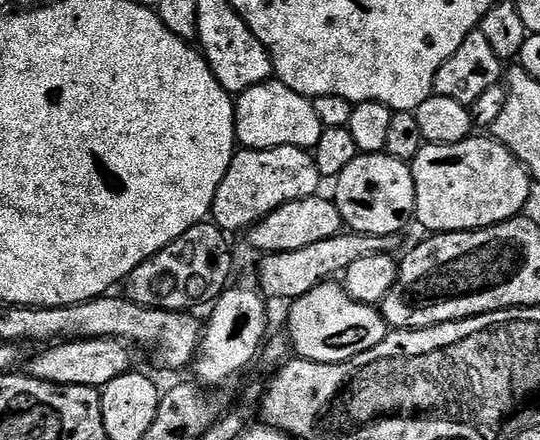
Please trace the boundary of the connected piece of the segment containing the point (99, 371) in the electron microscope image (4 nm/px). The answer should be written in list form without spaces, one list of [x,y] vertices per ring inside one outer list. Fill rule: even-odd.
[[[76,338],[48,345],[40,354],[35,354],[27,362],[26,373],[37,380],[62,386],[108,386],[117,376],[132,369],[131,354],[118,338]]]

